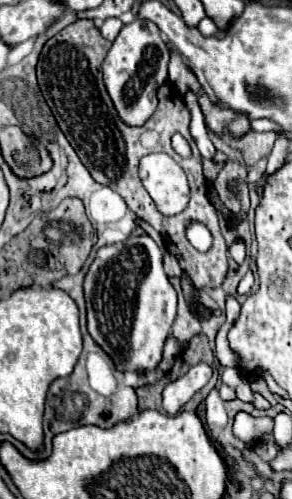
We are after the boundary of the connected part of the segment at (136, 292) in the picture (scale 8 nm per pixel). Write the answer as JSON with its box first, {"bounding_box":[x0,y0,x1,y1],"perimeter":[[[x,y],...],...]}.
{"bounding_box":[85,234,177,372],"perimeter":[[[147,234],[99,248],[85,276],[87,328],[119,372],[149,372],[163,358],[163,346],[177,312],[177,292],[163,272],[163,248]]]}

